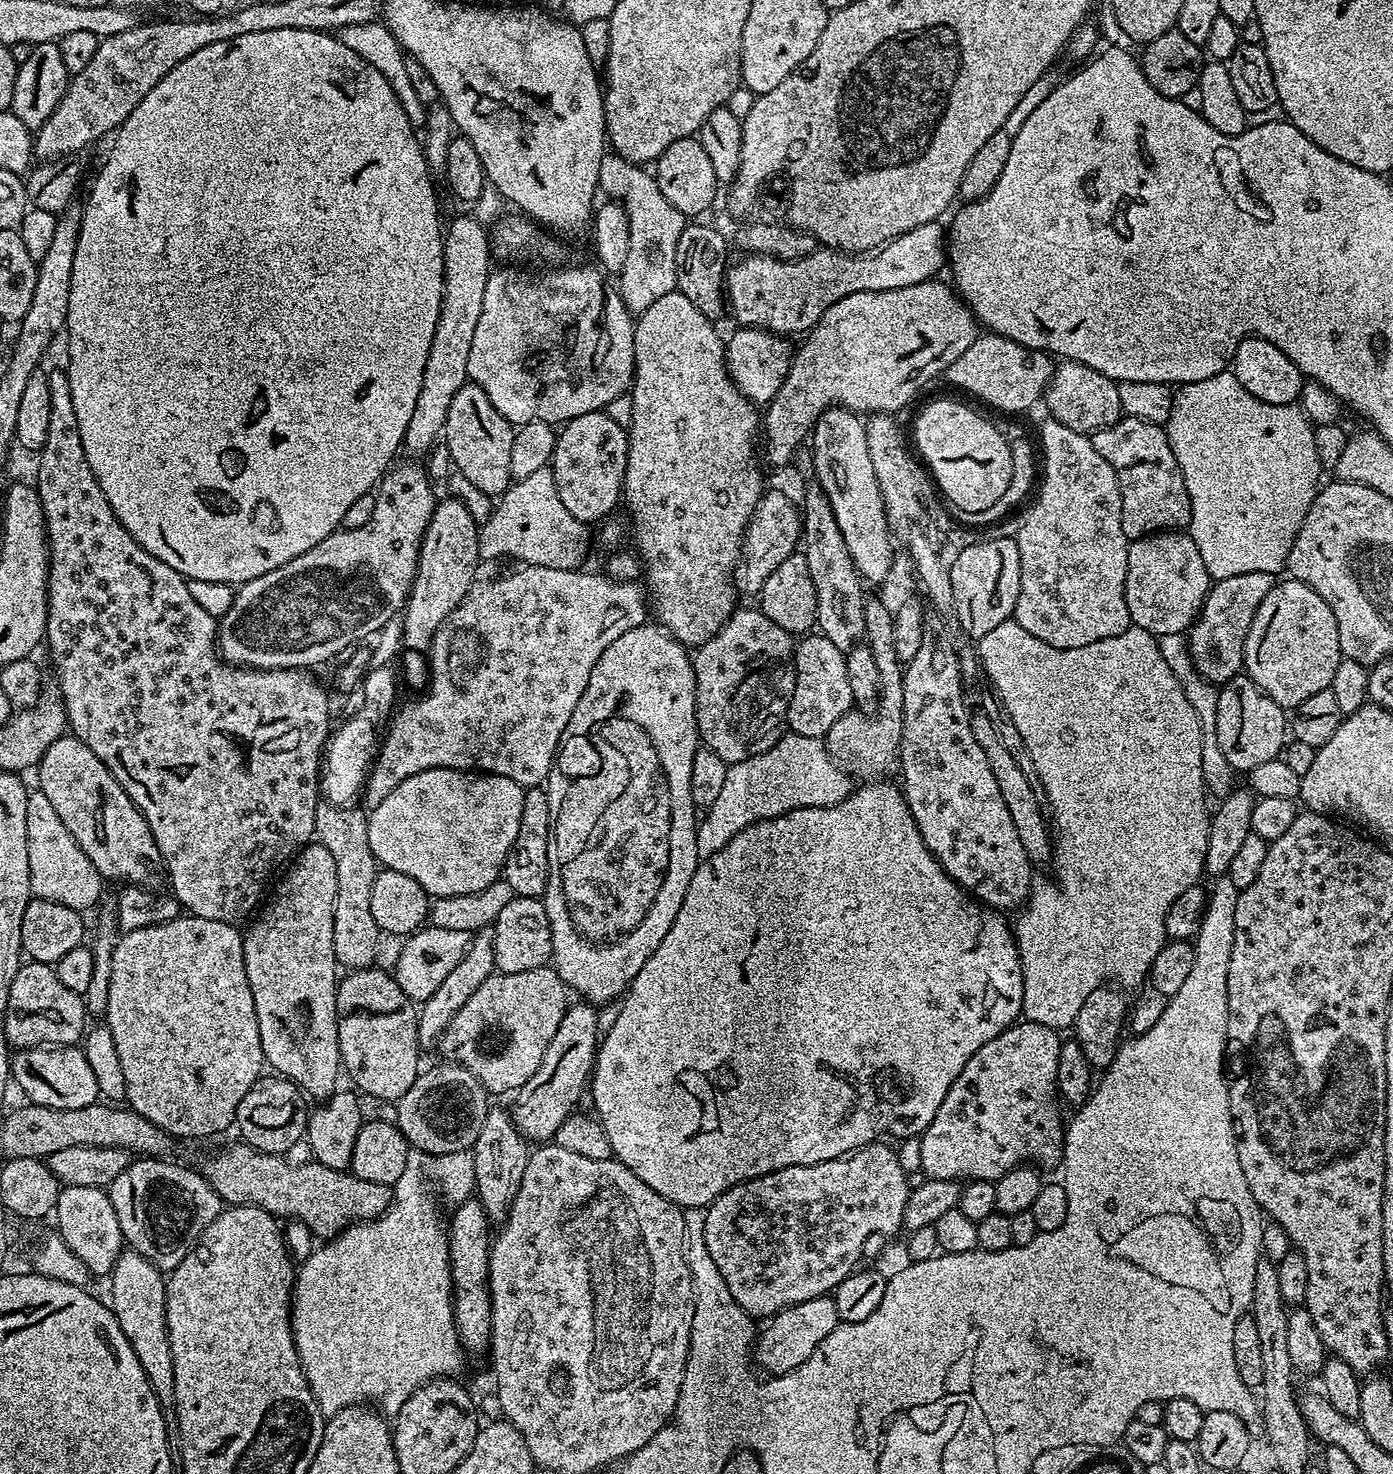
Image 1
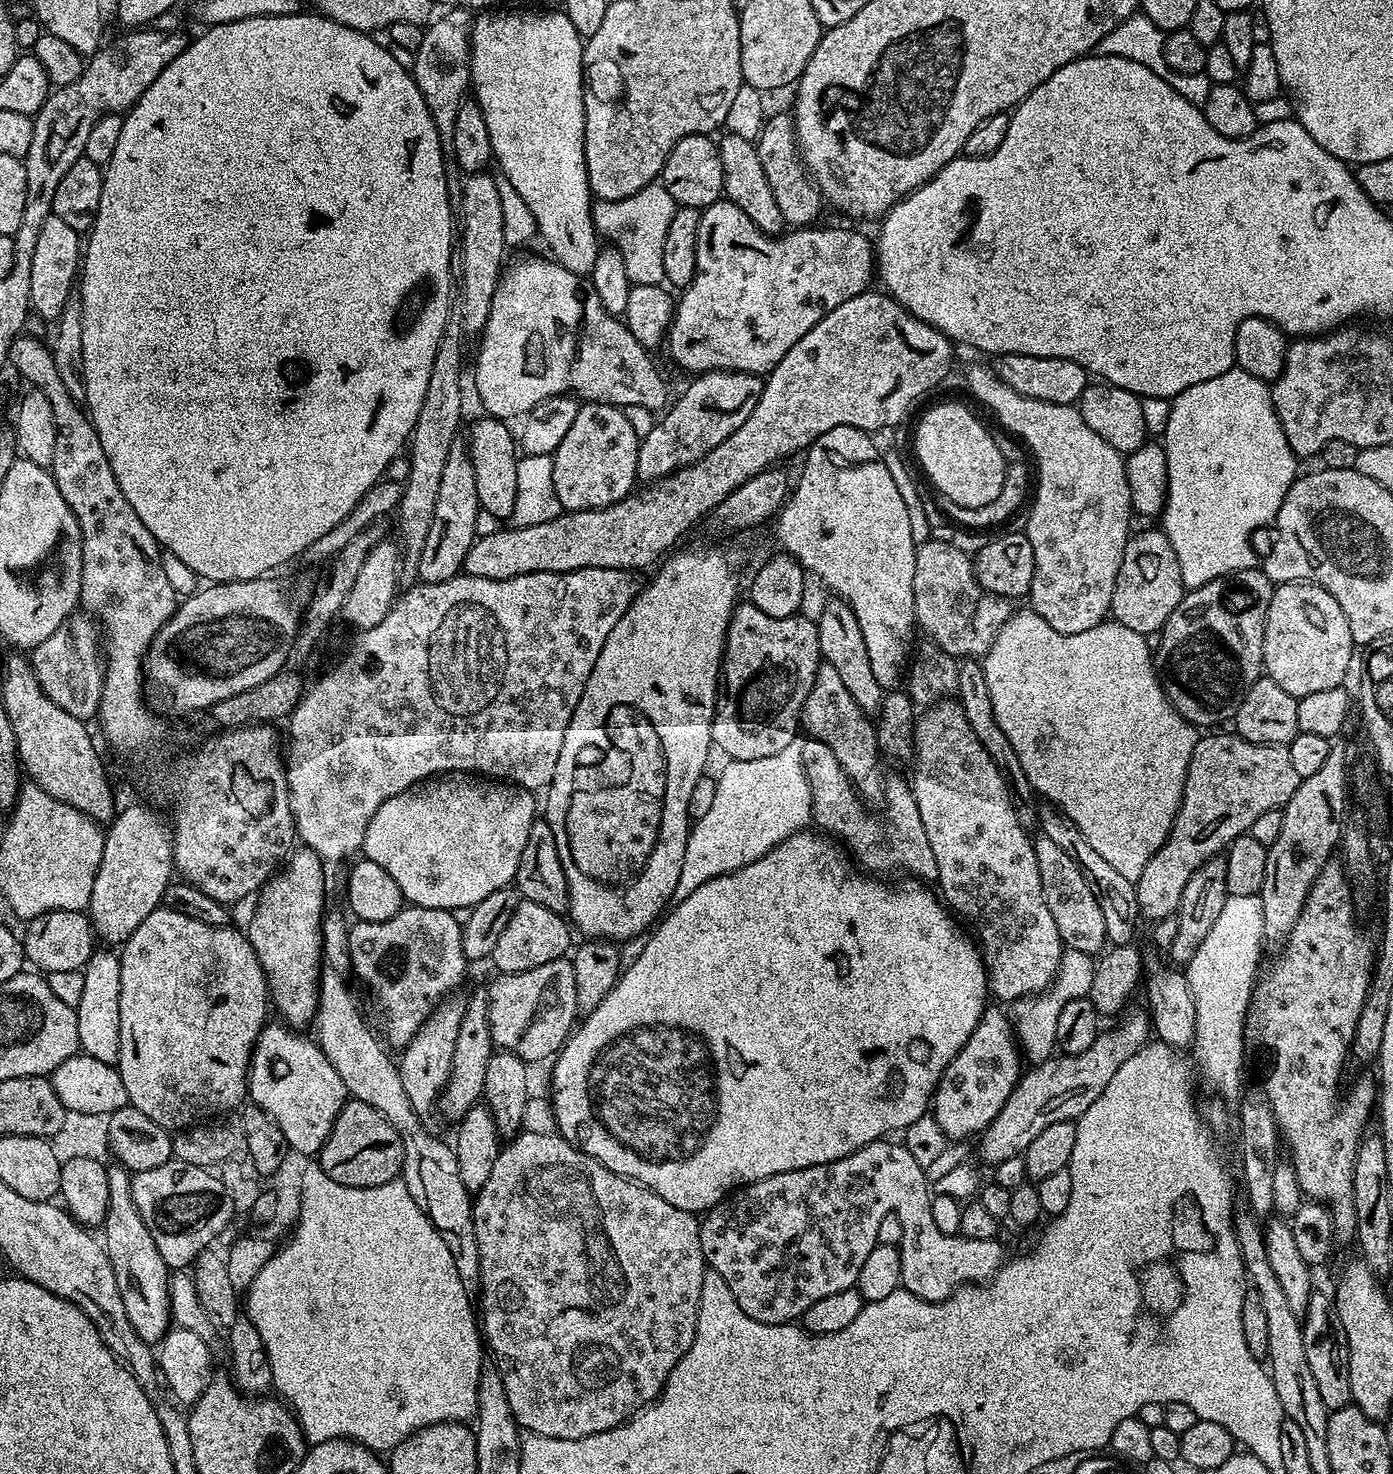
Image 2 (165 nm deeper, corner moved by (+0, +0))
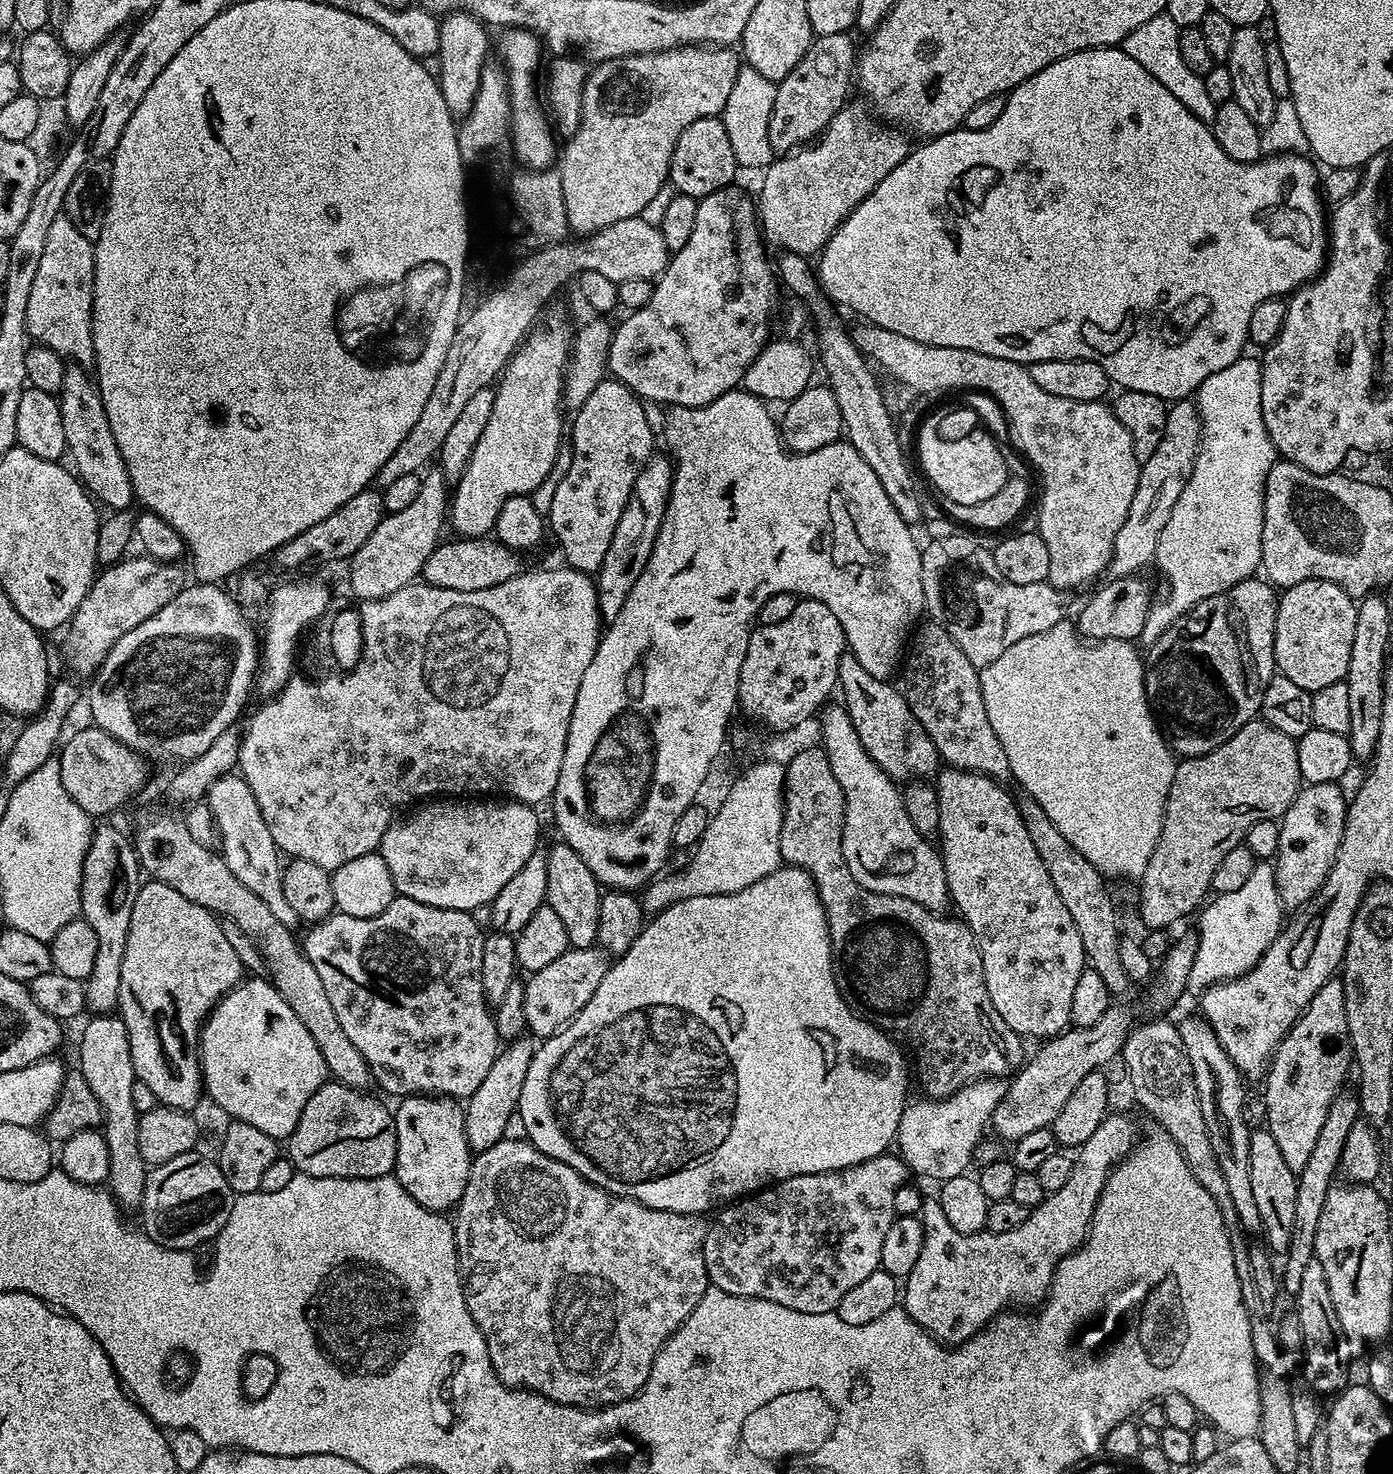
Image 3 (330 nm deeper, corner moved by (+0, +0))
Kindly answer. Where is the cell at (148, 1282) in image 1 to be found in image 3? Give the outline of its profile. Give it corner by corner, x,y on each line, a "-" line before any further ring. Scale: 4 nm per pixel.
98,1014
84,1028
78,1048
78,1070
86,1078
90,1090
98,1098
104,1111
102,1131
106,1150
110,1152
110,1174
106,1187
121,1209
135,1209
144,1197
146,1178
150,1168
144,1163
142,1150
138,1150
138,1122
140,1113
134,1106
136,1071
130,1058
130,1042
126,1026
119,1015

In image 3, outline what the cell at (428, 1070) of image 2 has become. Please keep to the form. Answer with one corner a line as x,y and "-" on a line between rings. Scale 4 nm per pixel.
405,1096
397,1104
400,1105
394,1108
398,1138
394,1169
396,1181
404,1187
406,1194
410,1194
410,1198
414,1198
414,1202
426,1206
430,1212
444,1214
455,1209
466,1190
474,1155
472,1149
468,1147
461,1101
454,1100
451,1096

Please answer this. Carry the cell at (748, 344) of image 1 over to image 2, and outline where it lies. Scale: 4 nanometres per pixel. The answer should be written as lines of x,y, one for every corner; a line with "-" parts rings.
701,372
684,388
680,397
657,419
656,425
640,441
637,481
655,482
701,460
754,414
764,380
755,372

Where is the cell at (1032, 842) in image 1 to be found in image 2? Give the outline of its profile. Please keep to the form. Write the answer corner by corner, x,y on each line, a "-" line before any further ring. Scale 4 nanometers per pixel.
1043,834
1033,839
1032,849
1034,858
1038,858
1038,874
1042,877
1042,898
1046,898
1046,906
1054,917
1054,926
1058,926
1065,949
1090,957
1103,953
1109,943
1106,918
1102,918
1102,906
1098,906
1098,898
1094,898
1094,890
1090,890
1090,882
1086,882
1082,870
1078,870
1078,862

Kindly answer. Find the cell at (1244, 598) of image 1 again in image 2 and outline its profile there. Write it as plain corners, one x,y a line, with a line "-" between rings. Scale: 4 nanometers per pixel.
1259,567
1232,572
1214,582
1206,582
1206,586
1185,591
1182,602
1178,602
1174,614
1170,614
1164,623
1160,644
1154,650
1156,676
1160,680
1160,688
1177,714
1197,729
1212,730
1227,725
1224,723
1227,720
1229,723
1235,717
1250,686
1254,686
1254,682
1264,672
1264,623
1273,587
1272,579

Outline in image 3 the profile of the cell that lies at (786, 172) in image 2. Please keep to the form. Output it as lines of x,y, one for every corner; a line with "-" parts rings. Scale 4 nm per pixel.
847,32
816,36
806,50
802,62
798,62
798,66
794,66
794,70
790,70
786,78
778,81
769,122
769,145
773,153
787,154
815,140
834,118
834,114
838,114
845,107
847,100
844,99
848,96
848,87
853,87
854,65
858,59
858,48
857,45
852,45
852,38

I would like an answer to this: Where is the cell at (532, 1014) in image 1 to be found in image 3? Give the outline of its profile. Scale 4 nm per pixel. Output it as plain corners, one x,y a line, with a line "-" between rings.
599,946
569,947
568,952
562,954
562,958
531,973
528,980
523,981
527,1031
533,1032
533,1037
547,1038
564,1029
580,1013
582,1006
586,1006
586,1002
594,998
594,990
598,990
598,982
602,982
602,978
608,973
609,963
609,953

